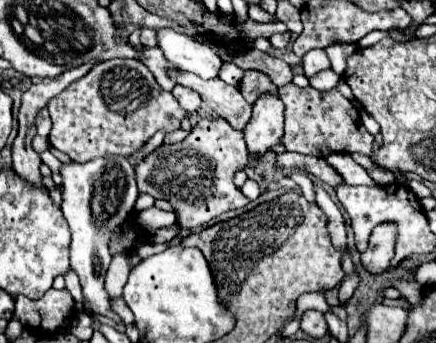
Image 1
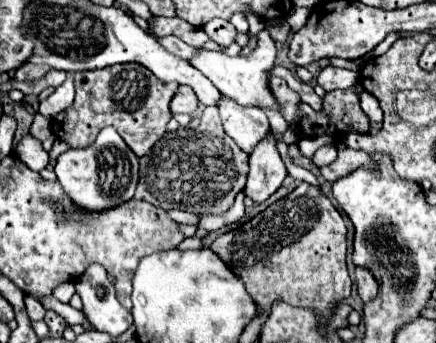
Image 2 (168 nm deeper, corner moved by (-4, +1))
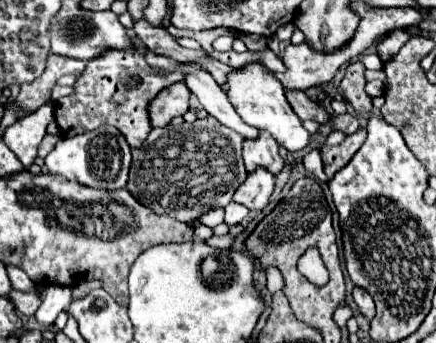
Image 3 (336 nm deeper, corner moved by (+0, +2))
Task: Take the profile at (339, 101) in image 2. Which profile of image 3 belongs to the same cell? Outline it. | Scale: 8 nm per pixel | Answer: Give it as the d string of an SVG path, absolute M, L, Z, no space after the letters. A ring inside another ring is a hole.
M360 61L350 63L346 67L346 75L340 83L340 91L344 91L344 101L348 101L348 105L354 111L370 113L372 111L372 99L364 91L364 83L366 83L364 71L366 71L366 67Z

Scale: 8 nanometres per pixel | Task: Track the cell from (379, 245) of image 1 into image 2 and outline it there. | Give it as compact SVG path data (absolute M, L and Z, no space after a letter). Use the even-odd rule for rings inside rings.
M362 266L356 268L356 284L358 284L358 294L364 302L372 300L372 296L376 296L378 292L378 282L368 268L362 268Z

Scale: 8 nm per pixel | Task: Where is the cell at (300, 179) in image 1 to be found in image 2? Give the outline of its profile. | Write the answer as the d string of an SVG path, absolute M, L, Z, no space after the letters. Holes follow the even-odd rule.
M288 128L286 132L282 132L280 140L274 132L270 132L264 140L260 140L254 146L250 154L250 174L248 174L244 194L250 196L254 202L264 202L270 194L274 194L280 188L282 180L288 176L288 170L276 148L278 142L296 144L298 142L296 132Z

